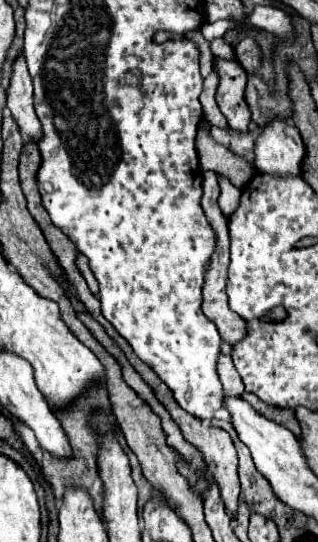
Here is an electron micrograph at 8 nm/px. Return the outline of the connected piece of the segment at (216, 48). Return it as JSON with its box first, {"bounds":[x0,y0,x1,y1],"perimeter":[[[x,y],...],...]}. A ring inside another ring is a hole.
{"bounds":[211,38,235,60],"perimeter":[[[219,38],[219,40],[213,40],[211,48],[213,48],[213,54],[215,54],[217,58],[221,58],[221,60],[233,60],[233,58],[235,58],[233,46],[225,44],[221,38]]]}

